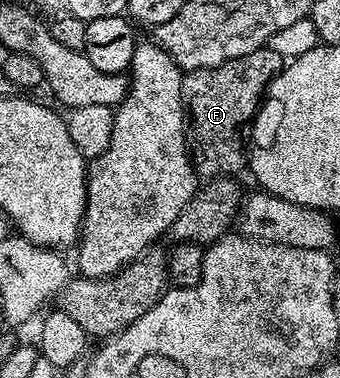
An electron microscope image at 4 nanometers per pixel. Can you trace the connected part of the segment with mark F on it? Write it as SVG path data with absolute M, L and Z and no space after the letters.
M268 45L245 57L233 57L233 61L225 61L216 67L184 74L183 105L189 120L193 162L204 180L235 177L242 167L244 170L248 166L245 132L263 102L267 84L279 76L284 66L285 59Z

